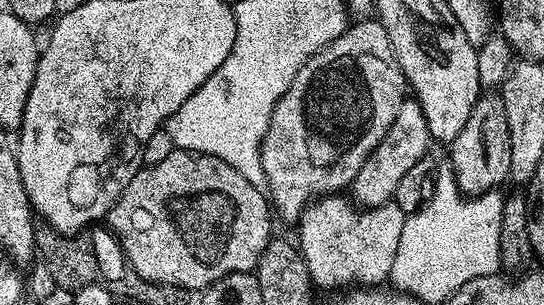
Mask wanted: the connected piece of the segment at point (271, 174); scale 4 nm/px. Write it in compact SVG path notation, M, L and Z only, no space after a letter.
M317 52L310 55L302 63L301 69L294 75L289 89L278 99L277 105L270 117L269 129L262 141L262 169L266 175L266 190L269 194L269 202L272 210L287 223L291 225L298 224L303 211L308 204L325 195L338 194L346 190L356 179L361 168L368 161L371 153L367 153L361 163L355 163L355 171L351 177L343 177L343 159L341 153L338 153L337 147L329 139L322 137L317 131L310 129L307 121L307 100L312 93L313 83L317 72Z

